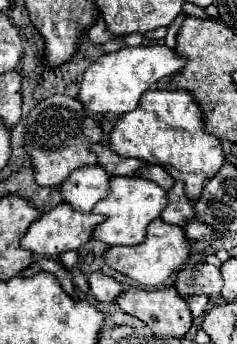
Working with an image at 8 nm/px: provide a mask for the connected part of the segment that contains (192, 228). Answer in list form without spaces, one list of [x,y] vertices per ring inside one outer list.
[[[196,218],[188,220],[188,224],[184,224],[184,230],[186,230],[188,240],[200,240],[200,238],[210,238],[212,236],[212,228],[198,222]]]

